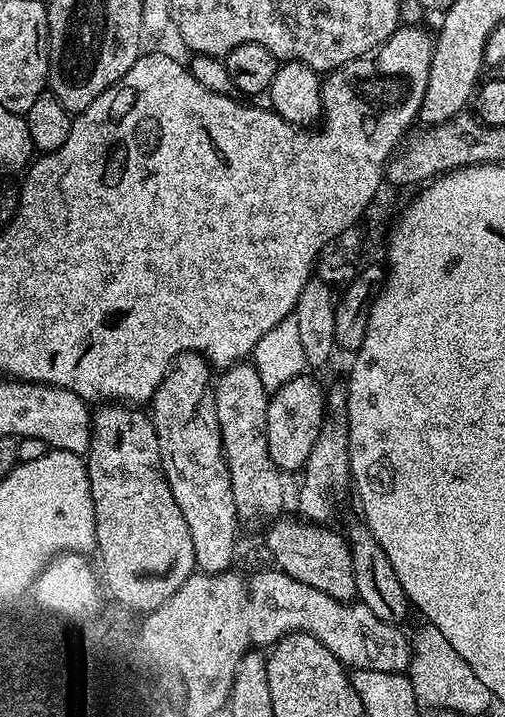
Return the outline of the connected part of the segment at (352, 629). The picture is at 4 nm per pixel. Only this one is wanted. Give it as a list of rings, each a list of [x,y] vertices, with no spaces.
[[[332,598],[332,646],[328,648],[349,669],[380,670],[383,673],[404,672],[411,667],[409,637],[395,624],[380,620],[361,602]]]

